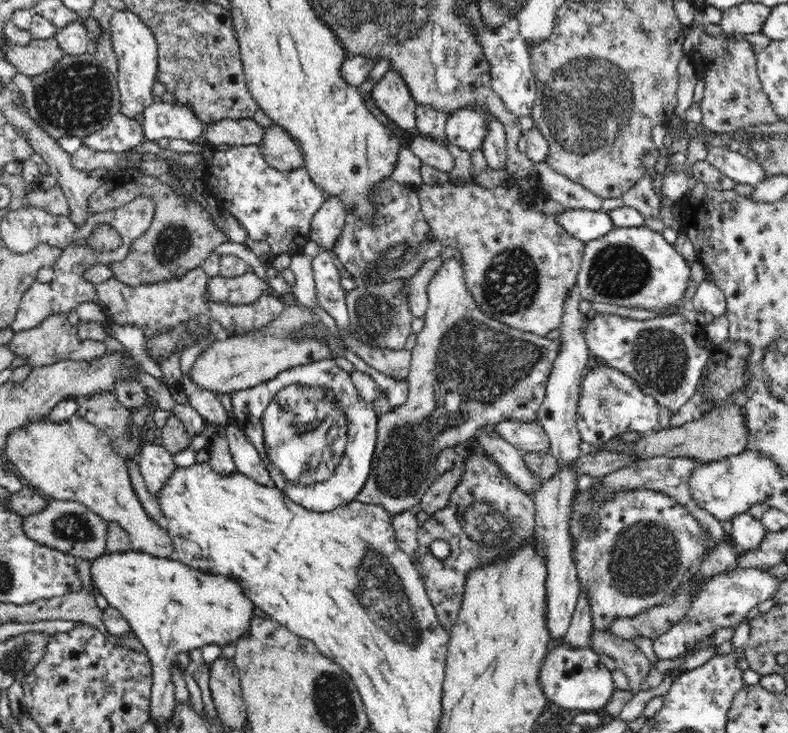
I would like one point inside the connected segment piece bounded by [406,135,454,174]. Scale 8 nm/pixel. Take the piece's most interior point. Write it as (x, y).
(430, 152)

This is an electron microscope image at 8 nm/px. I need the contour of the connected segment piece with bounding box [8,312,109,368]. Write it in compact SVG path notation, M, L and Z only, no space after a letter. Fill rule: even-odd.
M56 312L46 316L38 326L30 330L23 330L19 333L13 333L9 342L10 350L14 351L15 356L26 358L27 364L35 367L48 366L54 362L64 360L92 360L101 357L109 350L102 340L91 341L84 340L78 335L77 326L68 321L68 315L63 312Z

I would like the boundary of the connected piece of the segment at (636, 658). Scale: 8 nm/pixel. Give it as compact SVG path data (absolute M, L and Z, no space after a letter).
M591 631L591 642L599 654L608 654L615 660L617 668L623 670L630 680L629 690L634 694L640 692L640 684L648 676L651 665L634 641L624 640L614 633Z

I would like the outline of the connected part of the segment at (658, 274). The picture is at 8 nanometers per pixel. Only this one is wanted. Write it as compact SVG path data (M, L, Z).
M646 225L626 228L613 227L608 234L585 242L576 287L583 298L589 302L658 310L658 308L678 302L684 296L686 286L688 286L688 276L690 276L690 267L686 265L674 247L668 244L662 233L651 230Z

